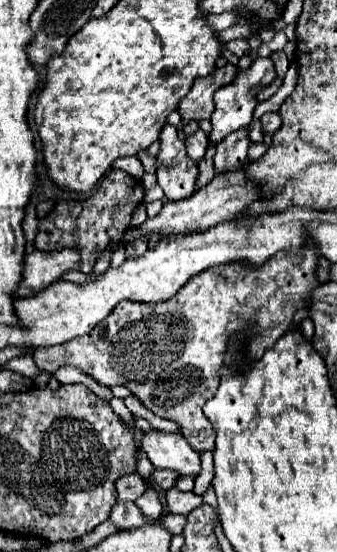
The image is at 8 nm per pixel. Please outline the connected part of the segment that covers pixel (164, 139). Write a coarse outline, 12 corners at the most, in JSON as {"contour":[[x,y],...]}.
{"contour":[[174,126],[160,132],[158,184],[170,202],[188,198],[198,166]]}

